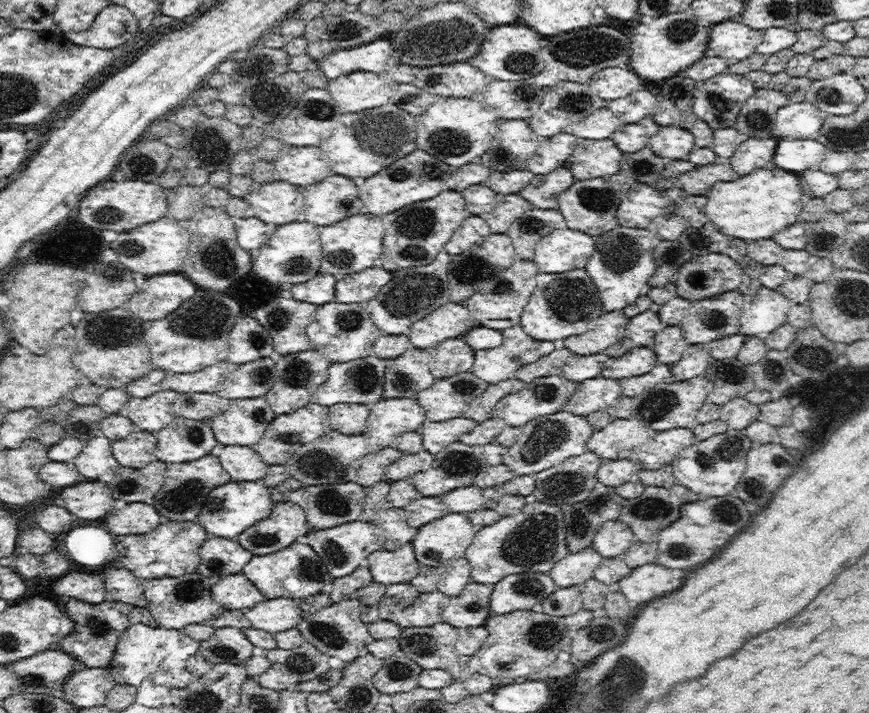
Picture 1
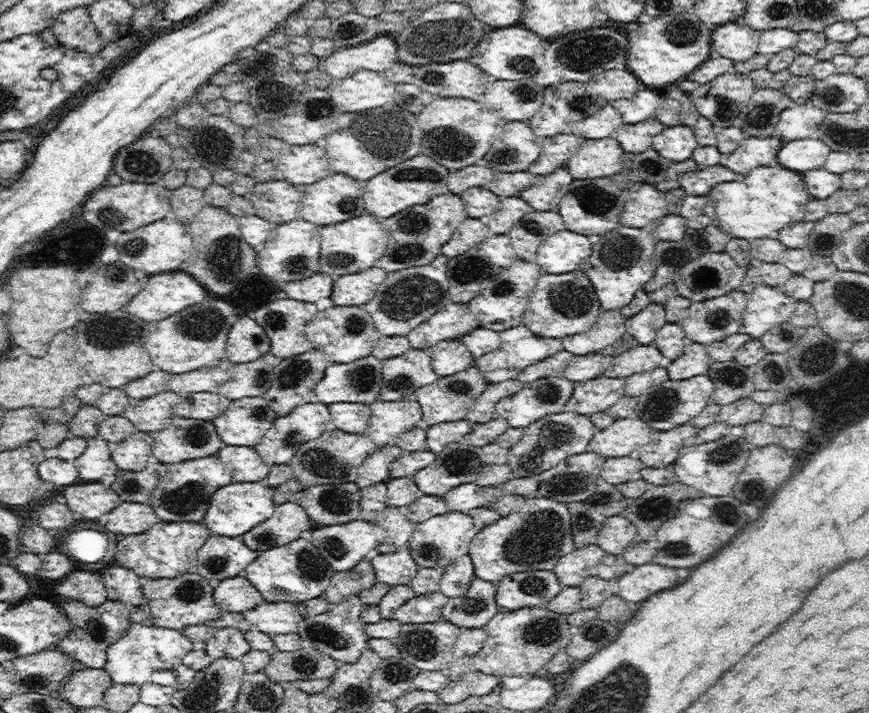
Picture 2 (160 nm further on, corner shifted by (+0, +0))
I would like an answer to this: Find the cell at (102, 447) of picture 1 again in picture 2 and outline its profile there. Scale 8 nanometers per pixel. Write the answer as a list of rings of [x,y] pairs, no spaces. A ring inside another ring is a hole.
[[[99,435],[88,440],[86,450],[74,463],[80,482],[99,481],[104,474],[116,474],[119,469],[112,460],[111,444]]]

